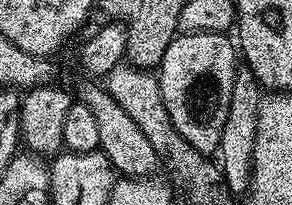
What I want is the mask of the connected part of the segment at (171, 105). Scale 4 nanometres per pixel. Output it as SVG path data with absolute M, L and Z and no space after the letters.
M181 33L174 37L163 55L159 80L167 115L171 115L175 131L200 153L217 153L238 68L238 46L223 33Z

